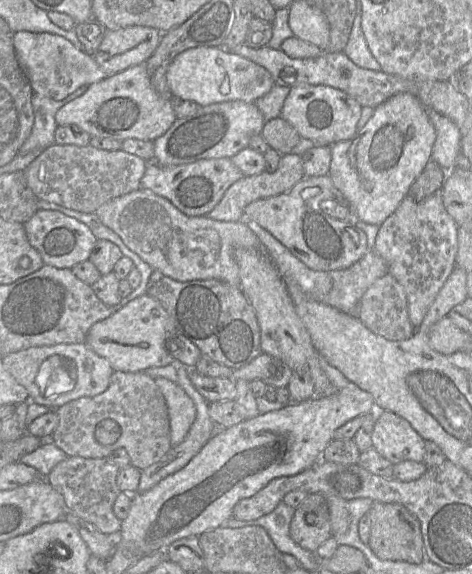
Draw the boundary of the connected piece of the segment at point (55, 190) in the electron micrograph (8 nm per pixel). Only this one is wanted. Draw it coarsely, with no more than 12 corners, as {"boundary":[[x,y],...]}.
{"boundary":[[53,144],[23,171],[39,200],[84,213],[141,188],[147,163]]}

